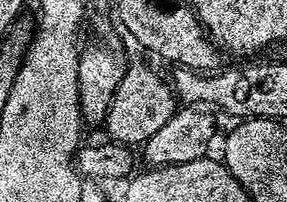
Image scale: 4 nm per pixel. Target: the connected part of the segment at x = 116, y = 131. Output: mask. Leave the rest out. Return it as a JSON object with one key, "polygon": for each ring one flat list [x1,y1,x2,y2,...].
{"polygon":[[135,63,124,66,123,76,117,85,117,93,113,93,113,101,109,105,106,138,108,140,128,145,142,145,173,117,177,110,177,100,174,90,166,78,163,79,147,63]]}

